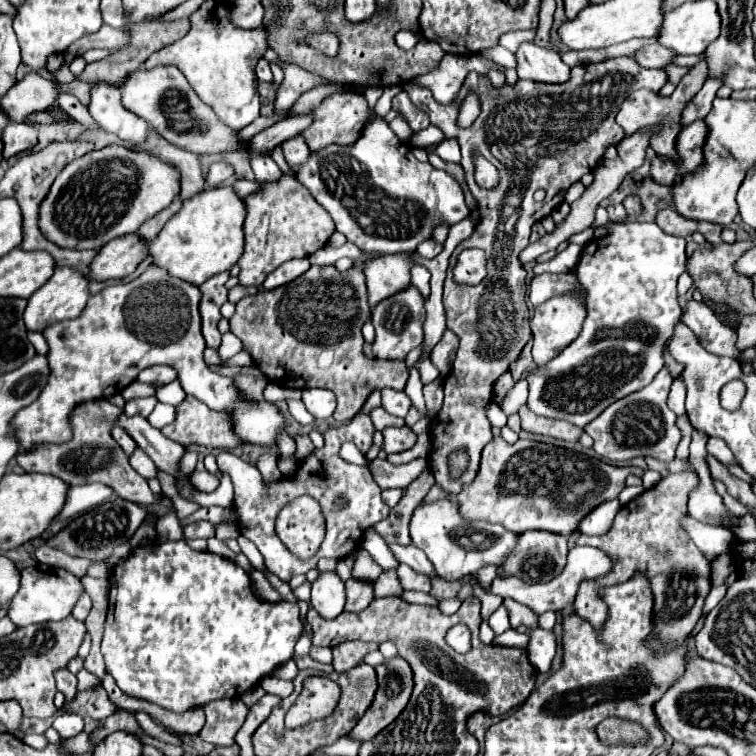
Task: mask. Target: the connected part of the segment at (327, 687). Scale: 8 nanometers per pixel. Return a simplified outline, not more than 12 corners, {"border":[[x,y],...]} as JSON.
{"border":[[326,676],[304,680],[286,714],[296,728],[334,710],[340,687]]}

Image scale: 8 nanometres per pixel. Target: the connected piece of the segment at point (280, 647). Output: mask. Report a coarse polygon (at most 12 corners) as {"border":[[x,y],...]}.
{"border":[[184,540],[110,574],[102,654],[172,712],[294,654],[298,606]]}

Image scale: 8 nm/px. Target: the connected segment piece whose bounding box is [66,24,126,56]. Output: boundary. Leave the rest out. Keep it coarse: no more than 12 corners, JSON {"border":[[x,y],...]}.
{"border":[[102,26],[80,38],[66,52],[84,54],[90,48],[118,50],[126,44],[126,30]]}

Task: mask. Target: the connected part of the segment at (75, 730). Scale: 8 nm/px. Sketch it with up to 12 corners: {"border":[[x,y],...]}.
{"border":[[60,714],[52,726],[62,738],[76,736],[84,730],[78,714]]}

